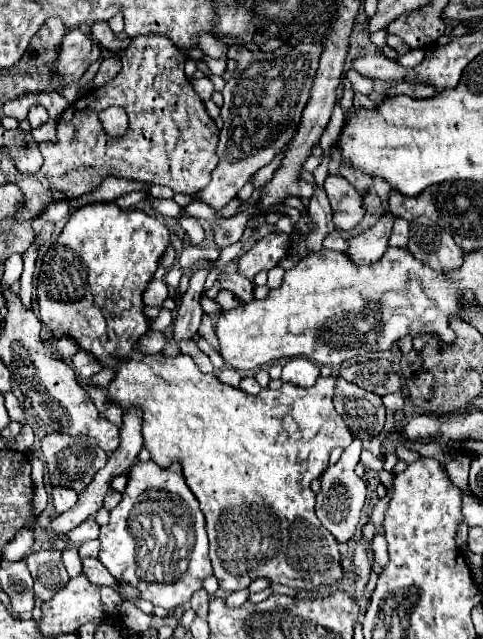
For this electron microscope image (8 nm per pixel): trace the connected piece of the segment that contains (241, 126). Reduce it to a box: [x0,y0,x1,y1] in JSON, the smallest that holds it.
[193,42,323,210]

